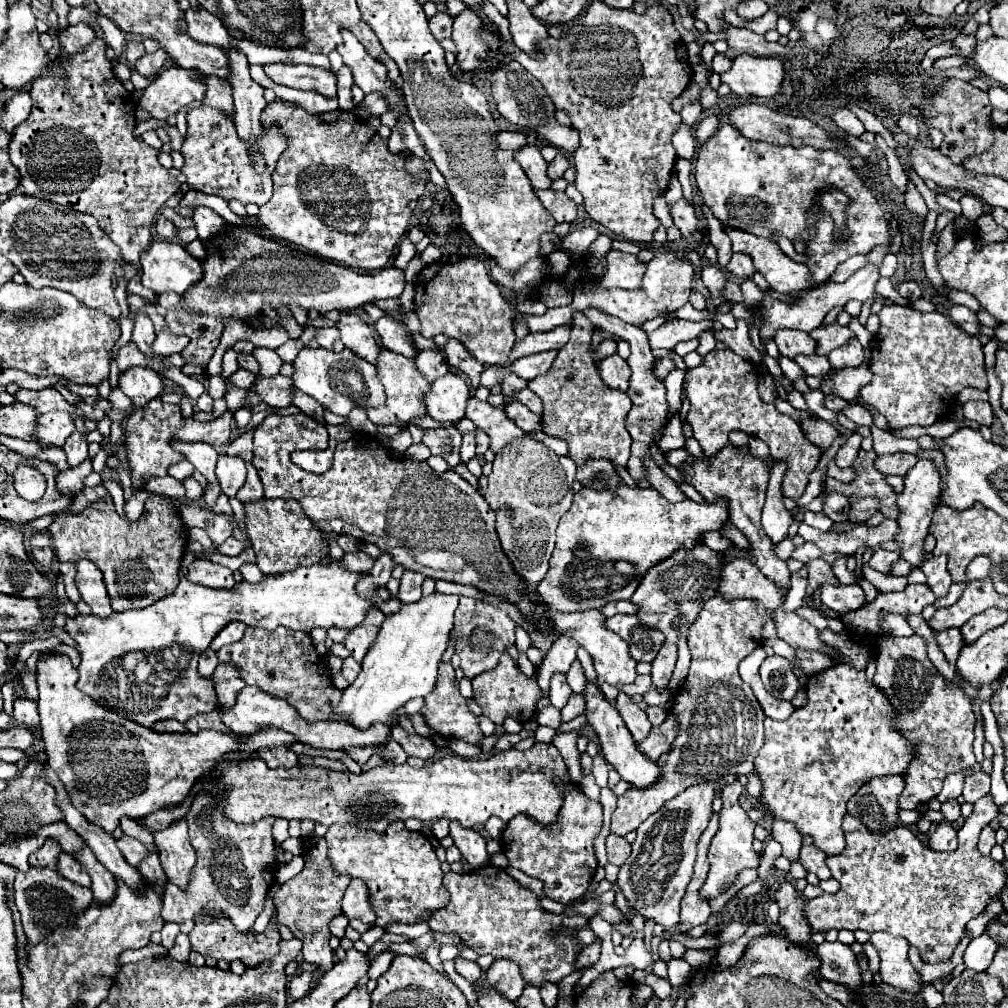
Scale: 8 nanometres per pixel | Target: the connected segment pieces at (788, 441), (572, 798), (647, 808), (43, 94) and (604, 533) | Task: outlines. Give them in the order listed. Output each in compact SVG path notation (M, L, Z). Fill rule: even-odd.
M730 349L712 351L704 357L704 363L700 367L686 371L684 389L690 401L686 421L690 423L694 439L702 445L702 451L706 455L714 455L720 451L720 447L726 447L728 433L732 429L756 435L770 447L770 457L774 461L788 463L788 475L782 487L784 497L790 497L794 501L802 497L810 481L808 475L816 469L822 451L806 439L800 423L788 415L782 415L774 405L764 403L758 397L758 373L750 361L738 357Z
M556 785L566 789L558 823L554 823L552 827L540 827L528 817L518 815L516 819L512 819L512 823L506 825L500 839L500 847L512 867L520 869L530 877L542 879L546 897L558 903L572 903L586 897L588 885L598 867L592 841L602 829L602 805L598 801L588 799L574 785Z
M714 595L704 603L700 615L688 629L692 665L684 685L674 695L672 711L676 711L680 719L680 735L672 743L672 749L658 761L660 767L664 767L664 779L660 779L656 787L648 787L648 791L634 791L630 787L618 797L610 825L614 835L624 837L636 831L648 815L696 783L720 779L720 775L728 773L748 775L754 769L754 759L764 741L764 711L752 689L740 679L738 663L760 645L762 625L764 619L748 599L726 601Z
M96 37L90 45L86 45L84 51L78 51L78 53L66 53L60 49L58 53L58 59L56 63L52 63L52 67L48 67L40 77L36 77L32 81L32 87L30 87L30 97L32 97L32 111L28 115L28 119L24 123L20 123L12 135L12 141L10 141L10 159L12 163L16 165L16 169L20 171L22 175L22 181L20 185L24 187L24 193L26 195L34 195L34 197L40 197L40 199L48 199L52 203L58 203L58 205L66 205L66 207L72 207L74 211L80 211L80 213L88 213L88 215L94 215L100 223L100 229L120 247L120 257L130 263L130 265L140 265L140 255L144 251L148 251L150 243L152 243L152 233L150 233L150 227L152 227L152 221L154 217L158 215L158 211L164 207L166 199L172 197L176 191L178 191L178 183L176 183L176 177L170 175L168 169L164 169L160 163L158 163L158 149L146 145L142 139L136 139L132 135L134 127L136 127L136 115L134 115L134 99L132 95L124 89L124 85L116 79L114 71L112 71L112 63L106 59L106 49L108 45L104 43L104 39Z
M620 483L616 491L596 491L590 487L582 487L572 501L572 507L562 515L560 525L556 529L556 549L550 559L550 571L540 583L538 593L546 603L552 603L558 611L588 611L600 609L610 601L630 599L640 585L640 579L646 571L668 557L672 557L678 549L692 549L702 543L702 535L706 531L720 531L728 523L728 501L704 501L694 503L684 499L676 505L668 503L654 489L628 487Z

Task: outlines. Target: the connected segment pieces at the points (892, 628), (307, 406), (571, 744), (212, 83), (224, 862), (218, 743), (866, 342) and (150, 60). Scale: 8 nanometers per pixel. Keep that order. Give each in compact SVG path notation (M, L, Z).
M886 615L884 619L880 619L880 625L884 633L890 633L894 637L910 637L914 633L906 619L902 619L902 615Z
M292 391L292 405L296 405L302 413L316 417L320 423L324 423L324 409L320 407L320 403L316 403L310 395L304 395L302 391Z
M582 729L568 731L568 733L558 731L558 733L554 735L554 739L552 739L552 745L554 745L554 747L560 751L560 755L564 757L564 761L566 761L566 765L568 765L568 771L570 771L570 777L572 777L574 783L580 783L580 779L582 779L582 767L580 767L580 761L578 761L580 753L578 753L578 749L576 749L576 741L578 741L580 733L582 733Z
M202 75L200 79L206 85L206 95L202 99L202 105L218 107L224 113L232 115L232 87L226 79L214 77L214 75Z
M202 791L194 795L186 821L190 829L190 843L198 859L192 867L186 889L178 889L170 883L166 885L166 893L162 897L162 919L178 923L182 933L190 933L198 911L224 911L236 929L252 929L264 907L266 893L274 883L274 873L278 871L272 839L274 817L264 817L250 825L228 821L222 813L222 799L212 791Z
M54 651L40 653L36 685L40 693L42 739L50 757L48 767L60 775L72 805L106 833L112 833L124 815L146 817L170 803L182 803L202 777L220 775L216 771L218 763L228 753L240 753L244 759L252 759L262 749L298 743L294 735L276 727L262 727L244 739L212 729L200 733L156 733L98 705L92 697L76 689L76 683L78 671L72 667L68 655Z
M852 317L848 327L854 332L856 338L864 349L870 348L870 343L874 337L870 335L870 333L866 331L866 328L859 323L858 318Z
M158 49L156 53L152 53L152 55L142 55L136 63L134 63L134 69L140 73L140 75L144 75L144 77L152 77L152 75L156 75L156 73L160 73L162 71L162 67L166 65L166 61L168 61L168 53L164 53L162 49Z

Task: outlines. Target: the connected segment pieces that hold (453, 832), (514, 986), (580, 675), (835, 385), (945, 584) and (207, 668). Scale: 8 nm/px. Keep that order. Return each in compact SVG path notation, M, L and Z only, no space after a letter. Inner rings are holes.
M450 823L450 837L454 839L454 845L460 849L460 853L468 859L472 869L480 869L490 863L486 853L486 839L478 831L464 829L460 823Z
M498 959L492 963L486 975L486 983L512 1003L524 991L524 979L520 979L520 969L516 969L514 963L508 963L508 959Z
M578 659L572 663L572 667L570 667L570 671L566 673L566 677L568 677L568 685L572 687L574 693L578 693L578 695L584 693L586 677L584 677L584 669L582 669L582 665L580 665Z
M860 365L856 369L840 369L840 371L830 371L828 377L824 377L820 391L826 395L838 395L846 401L852 401L858 397L860 389L868 385L872 379L872 373L868 367Z
M938 555L938 557L930 557L924 565L922 565L922 571L926 573L928 577L928 585L930 589L938 595L938 597L944 597L948 593L948 587L952 585L952 579L948 575L948 569L946 569L946 563L948 563L948 557L946 555Z
M206 649L202 655L200 655L200 661L198 661L198 671L204 679L212 679L212 673L218 665L218 657L212 649Z

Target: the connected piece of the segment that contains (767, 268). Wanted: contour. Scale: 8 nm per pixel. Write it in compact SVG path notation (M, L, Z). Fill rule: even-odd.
M724 225L724 231L732 241L732 251L750 255L754 261L754 269L764 275L774 291L796 295L808 287L814 287L812 279L808 281L808 267L786 257L780 251L778 243L734 229L730 225Z

